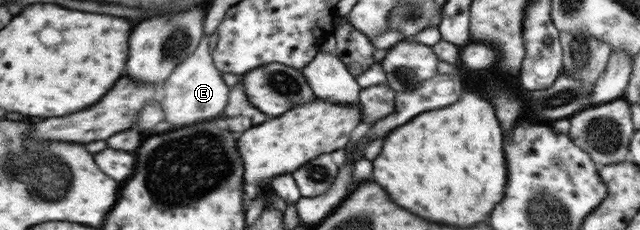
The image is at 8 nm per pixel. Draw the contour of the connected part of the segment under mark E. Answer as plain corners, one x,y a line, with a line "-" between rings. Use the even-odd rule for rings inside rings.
205,35
200,46
183,63
173,70
165,80
160,97
165,112
165,120
171,125
191,125
191,123
219,120
224,116
229,103
229,85
223,81
223,73
216,66
211,51
213,40

